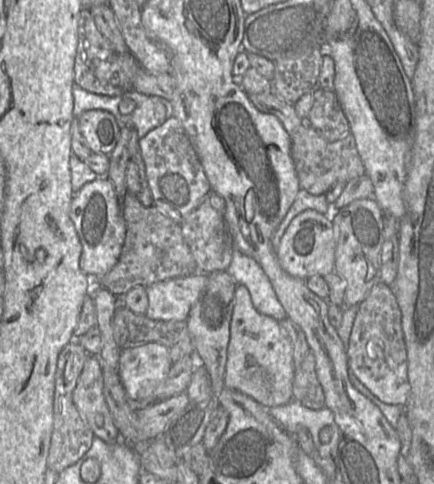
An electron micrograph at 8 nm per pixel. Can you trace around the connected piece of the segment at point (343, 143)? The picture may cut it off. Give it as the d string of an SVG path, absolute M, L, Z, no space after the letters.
M308 123L301 125L291 135L292 157L300 187L310 194L322 195L337 183L365 175L365 168L356 148L354 136L350 133L336 141L328 141Z

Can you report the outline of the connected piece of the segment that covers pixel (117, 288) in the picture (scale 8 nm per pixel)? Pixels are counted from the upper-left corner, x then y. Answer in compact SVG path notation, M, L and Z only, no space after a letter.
M127 191L122 203L126 237L116 265L104 276L93 280L93 286L102 286L114 296L122 297L136 287L148 287L163 280L191 276L197 273L196 262L186 244L180 223L155 206L144 206Z

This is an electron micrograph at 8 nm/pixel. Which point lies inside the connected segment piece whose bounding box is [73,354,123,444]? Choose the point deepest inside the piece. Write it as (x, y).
(88, 397)

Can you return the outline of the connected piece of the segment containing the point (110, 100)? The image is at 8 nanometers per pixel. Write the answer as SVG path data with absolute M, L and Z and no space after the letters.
M74 84L72 93L74 99L73 114L76 118L79 118L80 115L87 110L99 109L113 114L120 128L124 127L124 122L127 123L130 121L130 117L126 117L125 114L122 114L119 108L122 101L123 104L128 104L124 102L124 99L127 99L125 95L128 94L128 92L121 96L112 97L86 91Z

